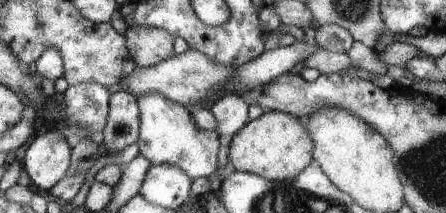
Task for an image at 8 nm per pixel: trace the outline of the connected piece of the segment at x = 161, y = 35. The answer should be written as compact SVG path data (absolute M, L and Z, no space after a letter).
M153 26L129 27L125 32L126 44L135 65L151 67L172 55L174 37L163 28Z

